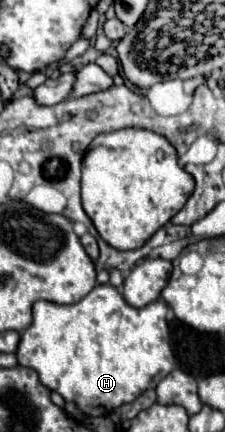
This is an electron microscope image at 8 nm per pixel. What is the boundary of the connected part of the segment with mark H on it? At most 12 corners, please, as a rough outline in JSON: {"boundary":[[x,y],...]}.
{"boundary":[[37,300],[17,360],[87,416],[173,370],[163,300]]}

